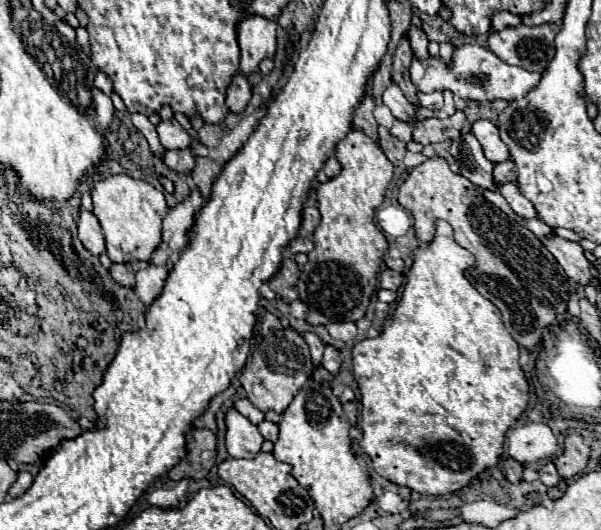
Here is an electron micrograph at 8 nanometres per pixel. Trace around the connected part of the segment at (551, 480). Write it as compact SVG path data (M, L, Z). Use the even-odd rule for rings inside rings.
M547 460L541 468L539 468L539 478L545 486L557 486L561 482L557 470L555 470L555 464L551 460Z

